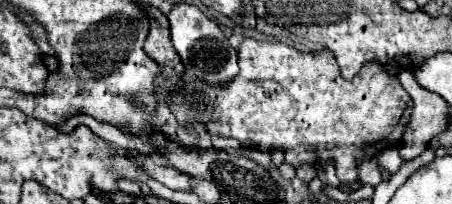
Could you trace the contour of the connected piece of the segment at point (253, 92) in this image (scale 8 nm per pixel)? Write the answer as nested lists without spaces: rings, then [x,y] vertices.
[[[246,38],[238,52],[238,64],[240,74],[236,76],[236,82],[232,82],[232,86],[224,86],[224,90],[196,82],[190,90],[180,90],[172,96],[170,110],[182,126],[188,126],[190,122],[202,122],[210,134],[230,136],[240,142],[254,140],[260,144],[262,152],[280,146],[284,148],[286,162],[294,168],[298,168],[298,164],[334,160],[340,182],[356,182],[356,162],[364,156],[376,154],[378,146],[374,144],[380,144],[388,130],[398,124],[408,124],[410,120],[412,98],[402,88],[398,78],[390,76],[384,66],[376,62],[366,62],[352,80],[344,80],[332,50],[298,52],[280,42],[258,42]]]

